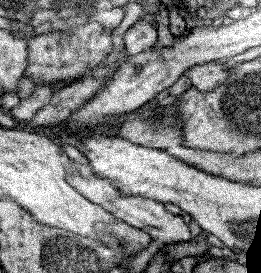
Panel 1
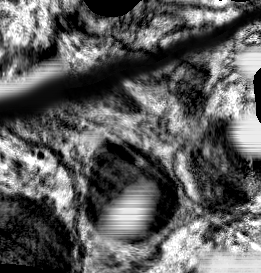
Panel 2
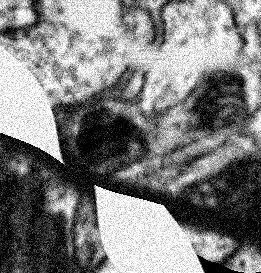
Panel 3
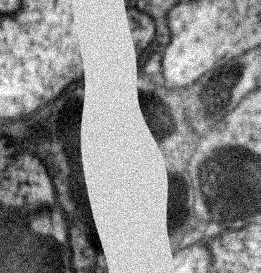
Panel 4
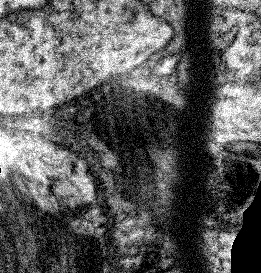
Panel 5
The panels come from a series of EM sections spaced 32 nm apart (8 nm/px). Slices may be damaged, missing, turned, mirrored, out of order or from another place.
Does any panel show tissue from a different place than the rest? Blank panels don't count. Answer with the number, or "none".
1

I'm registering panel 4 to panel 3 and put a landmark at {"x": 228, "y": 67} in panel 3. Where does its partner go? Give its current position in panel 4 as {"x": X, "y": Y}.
{"x": 237, "y": 62}

